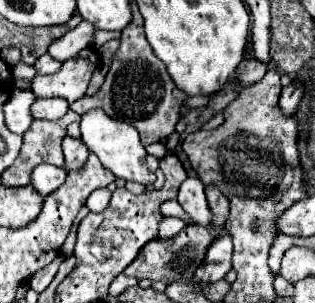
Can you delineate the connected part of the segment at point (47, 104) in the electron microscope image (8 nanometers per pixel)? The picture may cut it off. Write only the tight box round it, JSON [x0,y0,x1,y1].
[32,98,70,120]

